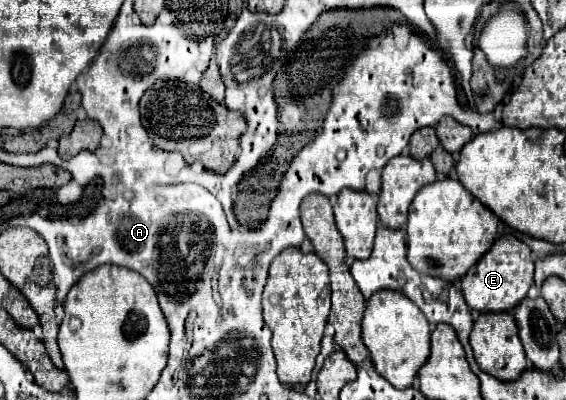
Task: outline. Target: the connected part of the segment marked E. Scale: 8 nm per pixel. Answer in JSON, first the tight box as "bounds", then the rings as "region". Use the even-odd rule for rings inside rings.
{"bounds":[462,234,534,312],"region":[[[512,234],[500,236],[492,248],[462,276],[462,294],[472,310],[504,312],[512,310],[528,292],[534,278],[532,250]]]}

